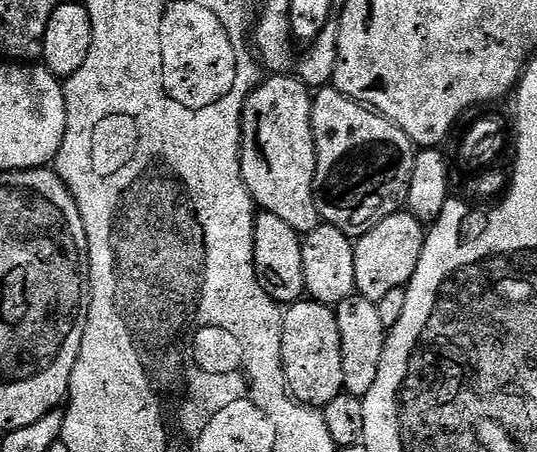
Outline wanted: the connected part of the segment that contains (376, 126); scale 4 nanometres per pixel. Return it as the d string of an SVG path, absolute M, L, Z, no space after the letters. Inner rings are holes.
M324 87L314 94L311 126L317 159L315 206L326 224L358 239L373 231L381 219L406 206L417 146L401 127L366 105L350 101L334 87Z

